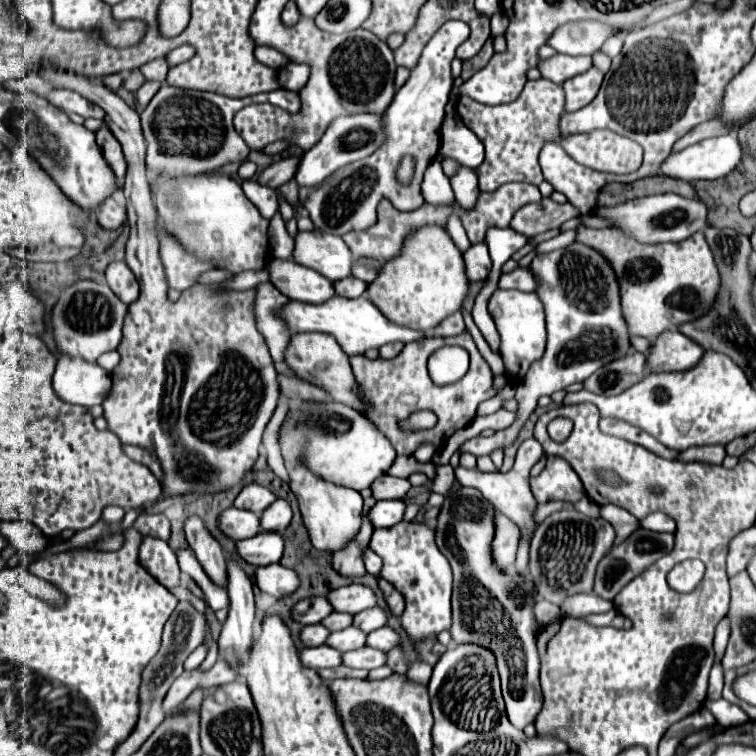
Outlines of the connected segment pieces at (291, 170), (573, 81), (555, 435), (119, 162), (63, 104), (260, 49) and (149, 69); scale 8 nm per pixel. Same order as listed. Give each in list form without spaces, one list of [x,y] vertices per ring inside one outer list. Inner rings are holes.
[[[289,156],[289,158],[283,158],[279,162],[273,162],[269,168],[265,168],[261,174],[259,174],[259,182],[269,186],[269,188],[279,188],[281,184],[289,182],[295,172],[297,172],[297,166],[299,166],[299,160],[301,156]]]
[[[591,66],[587,72],[577,74],[573,78],[569,78],[563,88],[565,88],[565,96],[567,96],[567,112],[575,112],[583,106],[587,106],[599,92],[603,80],[603,72],[595,66]]]
[[[561,417],[552,420],[547,427],[551,439],[558,443],[564,442],[569,437],[572,429],[573,422]]]
[[[103,124],[99,130],[97,130],[97,144],[107,160],[107,164],[113,168],[117,180],[119,180],[119,186],[121,182],[125,180],[125,170],[127,170],[127,164],[125,164],[125,158],[123,158],[123,150],[121,150],[121,144],[119,140],[113,136],[113,132],[107,128],[107,124]]]
[[[51,90],[47,94],[47,100],[61,108],[63,112],[77,112],[83,118],[105,118],[105,112],[101,112],[101,108],[97,108],[95,104],[91,104],[89,100],[85,100],[81,94],[71,92],[71,90]]]
[[[257,46],[254,55],[258,62],[273,68],[273,70],[281,70],[287,64],[287,58],[269,46]]]
[[[167,58],[151,60],[147,66],[143,66],[143,68],[141,68],[141,72],[143,72],[143,76],[145,76],[147,80],[159,80],[159,82],[163,82],[163,80],[165,80],[167,70],[169,70]]]

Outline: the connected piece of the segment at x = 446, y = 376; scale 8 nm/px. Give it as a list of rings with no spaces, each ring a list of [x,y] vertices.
[[[445,346],[431,354],[431,378],[435,384],[453,384],[469,370],[469,354],[459,346]]]

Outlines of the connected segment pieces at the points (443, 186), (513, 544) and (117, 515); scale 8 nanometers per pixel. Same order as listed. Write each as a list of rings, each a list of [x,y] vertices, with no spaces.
[[[438,161],[432,162],[425,170],[425,180],[421,182],[423,198],[431,204],[453,204],[455,196],[449,184],[449,178],[445,178],[442,166]]]
[[[495,512],[495,538],[493,538],[493,566],[501,572],[511,572],[515,564],[517,554],[517,542],[519,542],[519,528],[503,516],[501,512]]]
[[[111,506],[111,508],[105,508],[105,512],[103,512],[101,520],[103,520],[105,524],[117,524],[117,522],[121,522],[121,520],[123,520],[123,514],[125,514],[125,510],[123,510],[123,508]]]

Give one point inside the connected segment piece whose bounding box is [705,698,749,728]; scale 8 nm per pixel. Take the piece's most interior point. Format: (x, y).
(727, 715)

